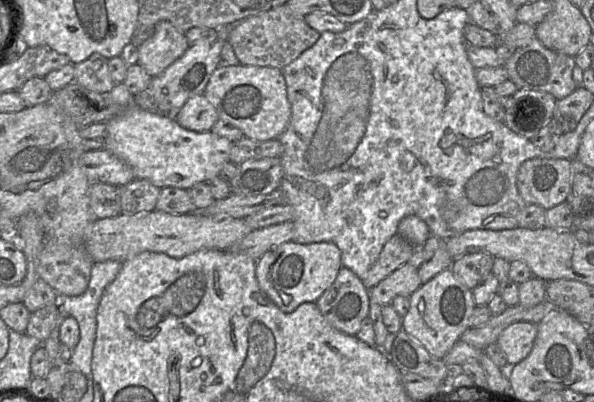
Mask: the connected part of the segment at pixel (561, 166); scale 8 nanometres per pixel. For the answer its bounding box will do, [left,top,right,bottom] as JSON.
[517,159,571,210]

